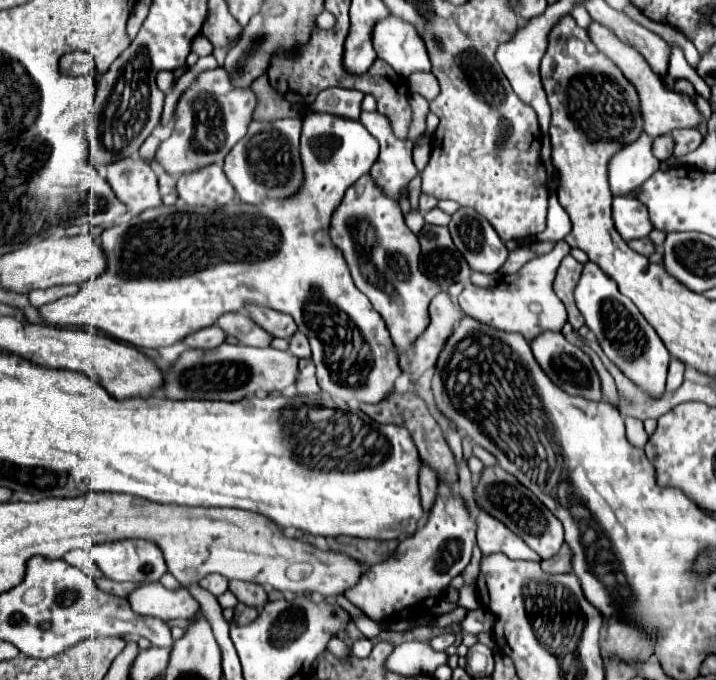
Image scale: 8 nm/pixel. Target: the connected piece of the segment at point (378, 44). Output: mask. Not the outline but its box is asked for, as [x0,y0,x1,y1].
[374,16,430,78]

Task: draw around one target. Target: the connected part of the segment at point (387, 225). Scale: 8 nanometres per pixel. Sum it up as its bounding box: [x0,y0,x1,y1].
[330,174,442,350]

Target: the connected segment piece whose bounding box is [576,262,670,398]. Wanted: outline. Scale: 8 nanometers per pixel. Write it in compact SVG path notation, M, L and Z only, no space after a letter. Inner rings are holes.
M594 262L584 264L584 272L576 284L576 304L586 320L586 326L596 334L604 354L650 398L660 398L664 394L670 352L666 350L656 330L632 304L632 300L620 294L616 282L606 276Z

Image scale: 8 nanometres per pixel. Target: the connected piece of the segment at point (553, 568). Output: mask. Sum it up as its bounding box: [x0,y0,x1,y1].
[540,542,572,574]

